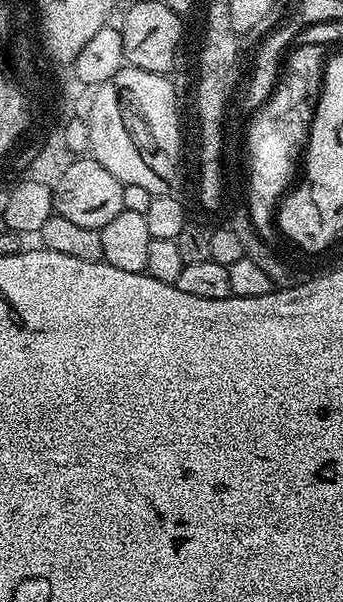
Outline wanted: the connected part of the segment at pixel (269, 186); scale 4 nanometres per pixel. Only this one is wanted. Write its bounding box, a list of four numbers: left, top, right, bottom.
[245,45,325,233]

